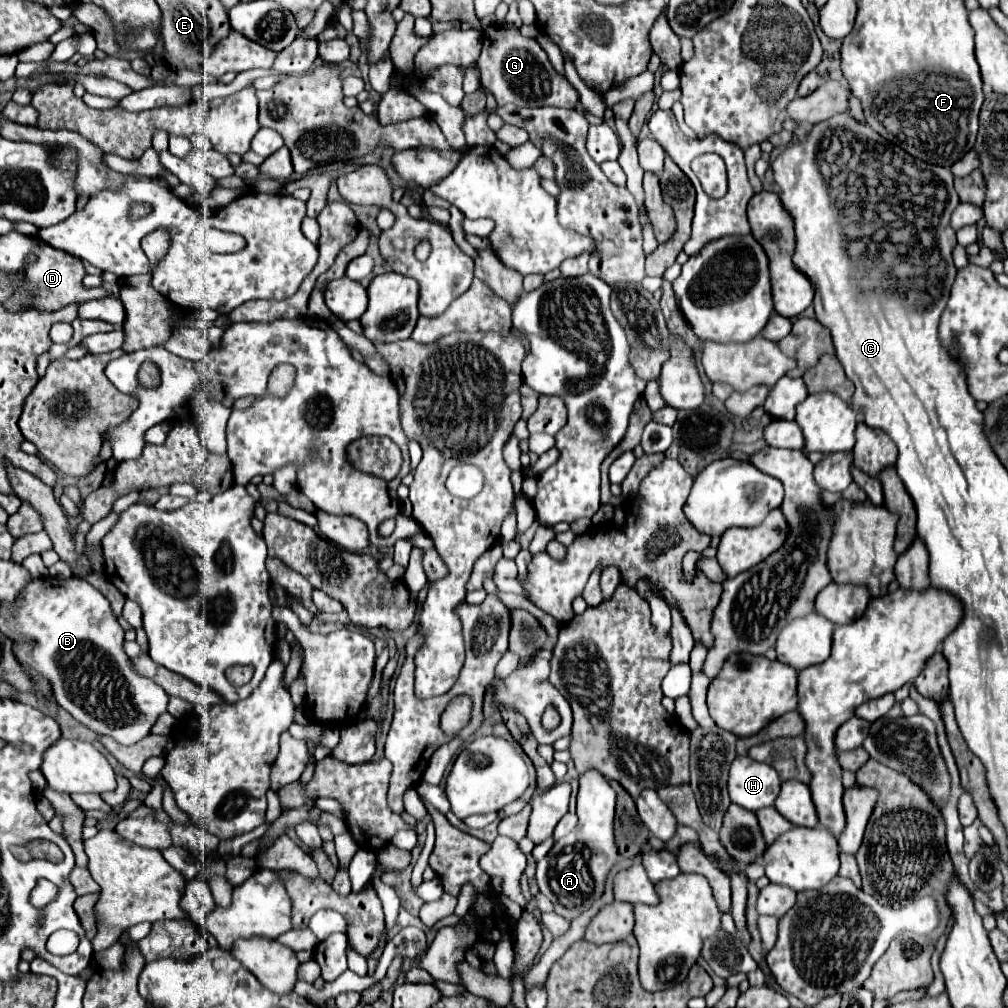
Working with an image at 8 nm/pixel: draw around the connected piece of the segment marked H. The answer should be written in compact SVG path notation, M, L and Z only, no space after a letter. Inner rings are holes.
M737 756L735 762L731 764L727 786L729 786L729 796L735 804L739 804L739 806L743 806L751 812L757 812L759 808L773 806L773 802L775 802L775 798L779 796L779 790L781 790L781 778L771 766L765 766L763 762L755 762L749 756Z

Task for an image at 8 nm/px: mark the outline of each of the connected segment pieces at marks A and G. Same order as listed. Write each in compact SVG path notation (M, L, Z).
M595 770L581 774L579 794L577 794L577 816L579 824L573 832L559 838L555 846L547 852L547 858L537 864L537 886L553 904L555 912L567 920L577 918L587 910L597 898L601 898L605 888L605 878L613 864L619 860L619 850L615 842L615 802L617 794L609 782Z
M491 26L483 32L483 50L479 56L481 82L495 96L499 106L555 106L555 108L575 108L579 102L577 90L559 76L545 50L533 38L525 38L519 30L503 30Z

